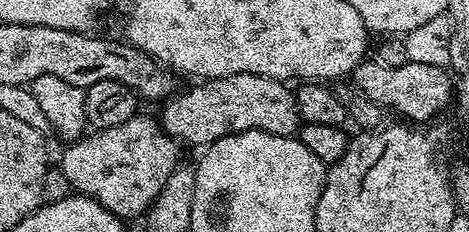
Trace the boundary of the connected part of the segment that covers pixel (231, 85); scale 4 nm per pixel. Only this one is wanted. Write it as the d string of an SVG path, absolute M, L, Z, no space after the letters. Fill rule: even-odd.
M251 73L212 77L194 83L191 89L183 88L169 98L161 106L160 124L168 136L183 146L205 147L228 135L244 131L264 131L292 137L299 132L300 118L295 90L290 88L285 81Z

